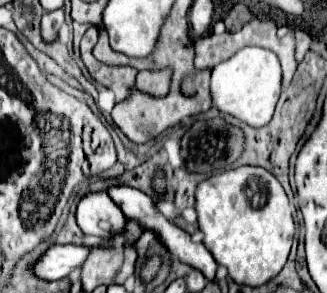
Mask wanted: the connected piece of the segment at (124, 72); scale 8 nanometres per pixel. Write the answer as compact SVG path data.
M90 27L80 43L80 53L82 53L82 61L88 69L88 73L92 75L94 81L102 83L104 87L112 89L116 93L116 101L124 101L130 97L132 89L134 89L134 81L138 71L130 66L128 67L100 67L100 61L94 59L92 55L92 47L98 41L98 31L96 27Z

